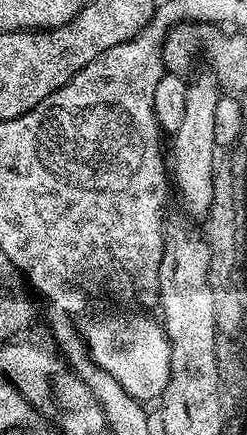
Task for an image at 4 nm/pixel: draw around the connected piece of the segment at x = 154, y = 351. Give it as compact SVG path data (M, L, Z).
M149 312L133 313L137 314L101 314L98 318L91 319L86 326L80 327L81 337L85 340L85 347L89 349L93 363L103 372L107 372L107 376L113 376L130 397L142 404L156 403L169 383L171 372L169 341L165 335L164 325L156 317L153 319Z

